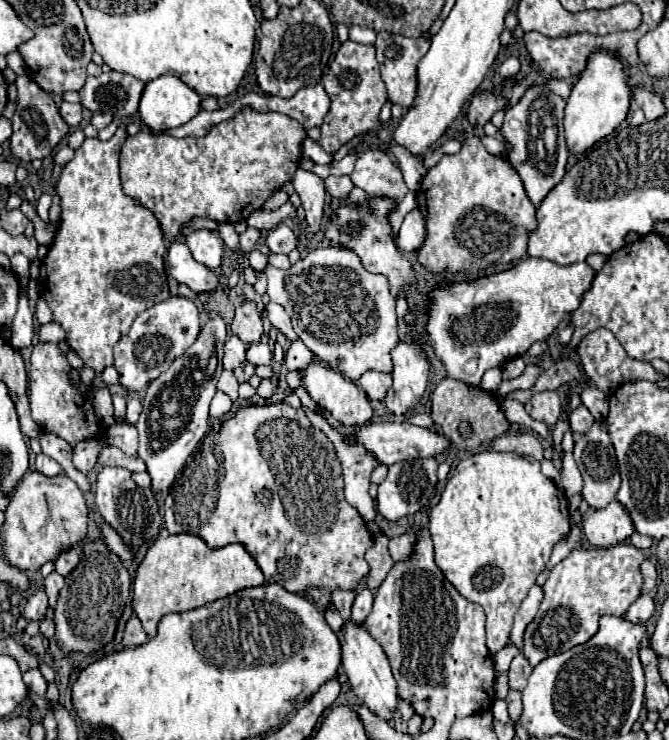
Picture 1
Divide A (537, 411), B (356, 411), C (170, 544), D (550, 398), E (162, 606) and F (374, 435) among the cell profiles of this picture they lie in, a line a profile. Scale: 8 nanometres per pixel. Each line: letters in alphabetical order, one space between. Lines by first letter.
A D
B
C E
F

